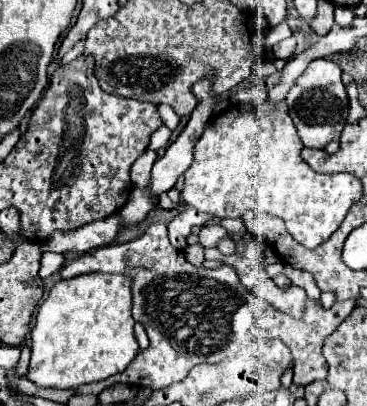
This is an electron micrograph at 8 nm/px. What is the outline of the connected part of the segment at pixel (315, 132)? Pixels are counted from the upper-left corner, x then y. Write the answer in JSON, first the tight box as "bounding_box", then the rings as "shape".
{"bounding_box":[286,58,348,148],"shape":[[[318,58],[296,80],[286,96],[290,116],[298,128],[302,144],[308,148],[324,148],[328,142],[338,140],[348,118],[348,96],[340,80],[340,66],[330,58]]]}

